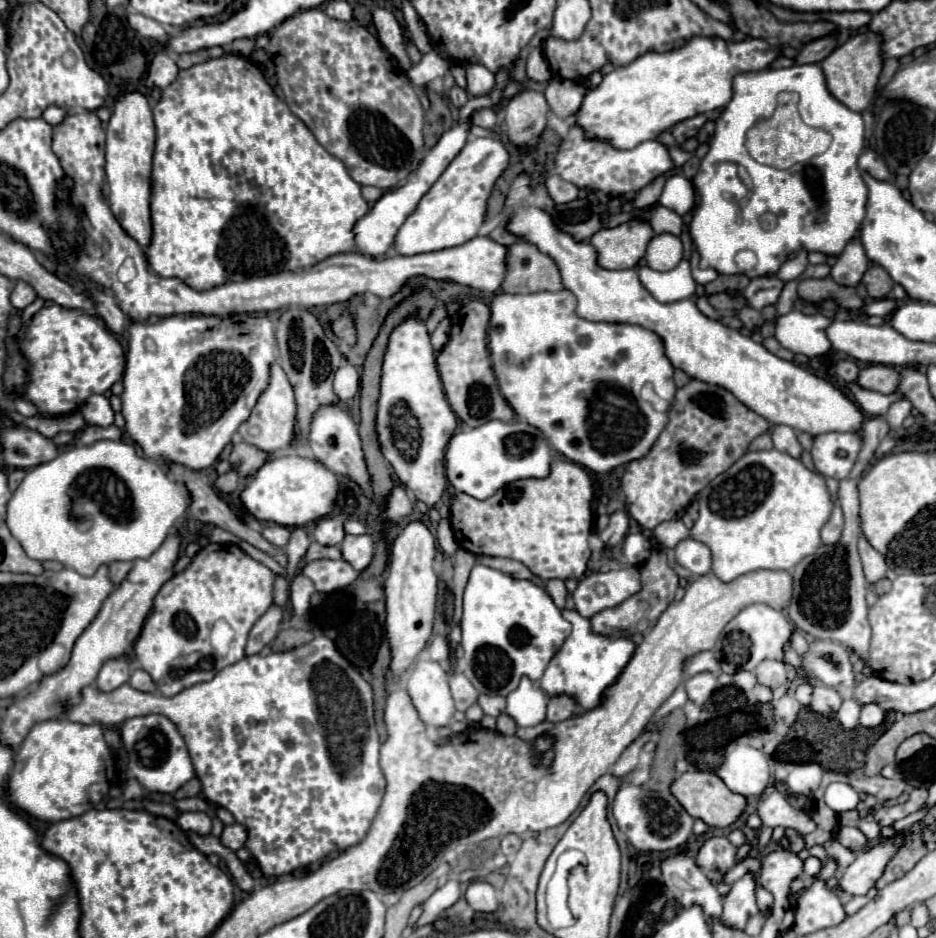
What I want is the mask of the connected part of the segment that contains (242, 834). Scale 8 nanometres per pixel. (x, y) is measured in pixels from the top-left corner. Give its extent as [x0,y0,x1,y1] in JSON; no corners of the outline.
[219,823,247,851]

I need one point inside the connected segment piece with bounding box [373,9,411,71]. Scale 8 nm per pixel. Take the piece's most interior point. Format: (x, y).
(386, 23)

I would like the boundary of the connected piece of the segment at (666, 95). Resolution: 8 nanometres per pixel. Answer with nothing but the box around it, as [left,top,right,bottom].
[575,37,779,149]

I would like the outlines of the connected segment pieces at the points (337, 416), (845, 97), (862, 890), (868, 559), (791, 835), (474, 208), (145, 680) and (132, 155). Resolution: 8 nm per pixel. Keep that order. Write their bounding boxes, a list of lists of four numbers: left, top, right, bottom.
[[309,405,373,501],[821,31,883,113],[839,835,903,895],[859,537,887,583],[785,829,805,853],[395,137,509,255],[129,669,157,693],[105,91,155,245]]

